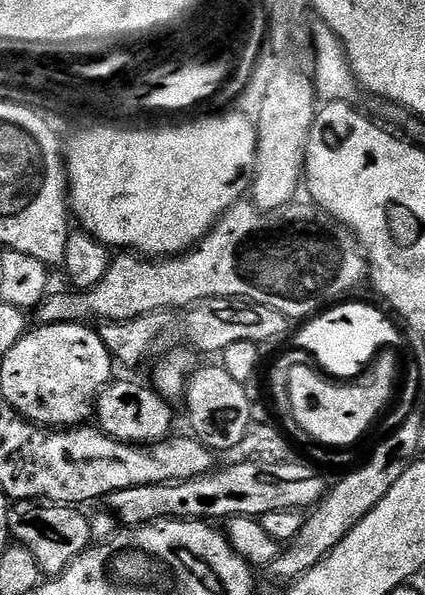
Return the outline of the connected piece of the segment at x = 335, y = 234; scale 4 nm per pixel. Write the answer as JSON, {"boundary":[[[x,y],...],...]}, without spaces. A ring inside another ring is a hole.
{"boundary":[[[239,203],[233,205],[224,216],[218,221],[217,225],[206,234],[203,241],[199,241],[197,246],[190,250],[189,253],[181,254],[177,257],[167,257],[165,259],[147,259],[133,251],[122,251],[111,260],[110,269],[104,275],[104,279],[94,289],[85,291],[69,291],[70,293],[54,293],[43,300],[42,304],[37,306],[36,319],[38,325],[59,325],[60,323],[98,323],[128,321],[134,320],[137,317],[147,316],[149,313],[155,313],[158,310],[165,311],[186,311],[195,305],[201,304],[203,301],[216,300],[217,297],[238,297],[249,298],[257,304],[263,304],[266,307],[274,308],[289,319],[302,317],[301,319],[309,318],[311,315],[317,314],[319,311],[325,310],[331,303],[337,302],[353,285],[358,285],[361,281],[365,282],[368,277],[368,262],[366,254],[362,252],[362,246],[354,238],[354,234],[350,232],[346,226],[341,225],[339,221],[332,216],[328,211],[319,209],[313,203],[307,205],[298,205],[299,203],[291,203],[280,207],[276,211],[262,212],[257,209],[252,203]]]}

